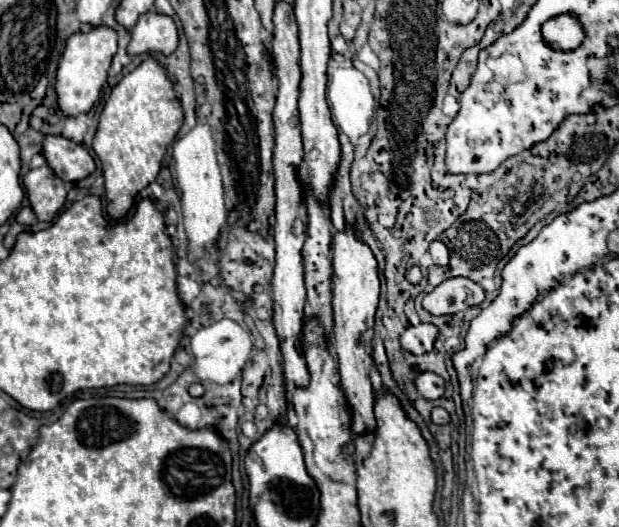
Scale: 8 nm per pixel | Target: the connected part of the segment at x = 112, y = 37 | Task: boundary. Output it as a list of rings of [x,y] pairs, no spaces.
[[[96,26],[88,32],[76,32],[68,38],[56,74],[58,106],[64,114],[76,116],[80,112],[88,112],[94,106],[94,102],[100,98],[100,90],[106,82],[112,56],[116,54],[116,40],[118,34],[108,26]]]

